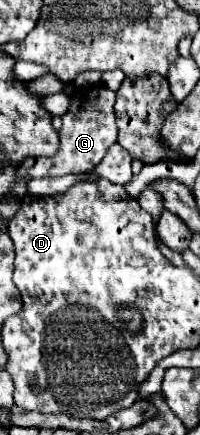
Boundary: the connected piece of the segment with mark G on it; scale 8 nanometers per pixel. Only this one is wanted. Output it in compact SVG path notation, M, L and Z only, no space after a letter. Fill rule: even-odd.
M100 88L94 98L74 98L70 104L70 112L62 116L62 128L60 134L60 150L52 158L28 158L24 166L20 166L20 174L24 178L40 178L40 176L64 176L64 174L84 174L92 172L108 148L116 142L118 128L114 120L114 98L116 94L112 90ZM78 100L78 104L76 104Z

